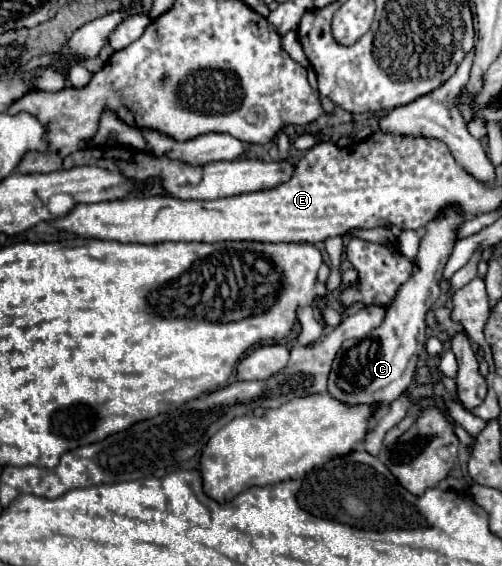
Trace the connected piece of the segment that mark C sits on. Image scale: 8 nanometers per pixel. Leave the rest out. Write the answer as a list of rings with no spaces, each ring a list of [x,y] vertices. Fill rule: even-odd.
[[[451,206],[451,208],[445,208],[435,220],[431,220],[425,226],[427,232],[419,244],[419,254],[417,254],[419,270],[415,270],[411,280],[399,288],[397,296],[393,298],[393,302],[387,308],[387,316],[379,328],[371,330],[365,338],[351,338],[351,340],[343,342],[343,348],[337,354],[333,368],[331,368],[331,374],[329,374],[329,394],[331,396],[335,396],[337,400],[341,400],[345,404],[377,404],[379,410],[383,410],[409,388],[409,384],[413,382],[413,374],[417,370],[417,358],[419,358],[419,354],[425,346],[425,340],[427,340],[425,338],[425,314],[441,294],[439,276],[441,276],[443,266],[451,254],[451,248],[455,244],[455,230],[461,222],[463,222],[463,216],[461,216],[459,208]]]

